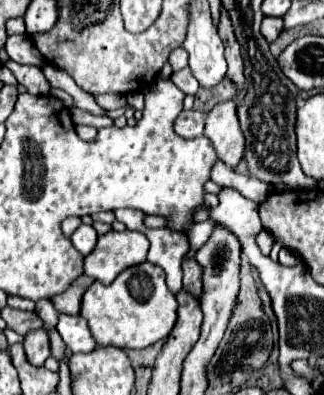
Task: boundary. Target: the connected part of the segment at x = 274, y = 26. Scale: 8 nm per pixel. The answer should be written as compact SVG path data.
M264 16L262 20L262 36L268 40L268 42L274 42L278 38L282 30L282 18L272 18L272 16Z

